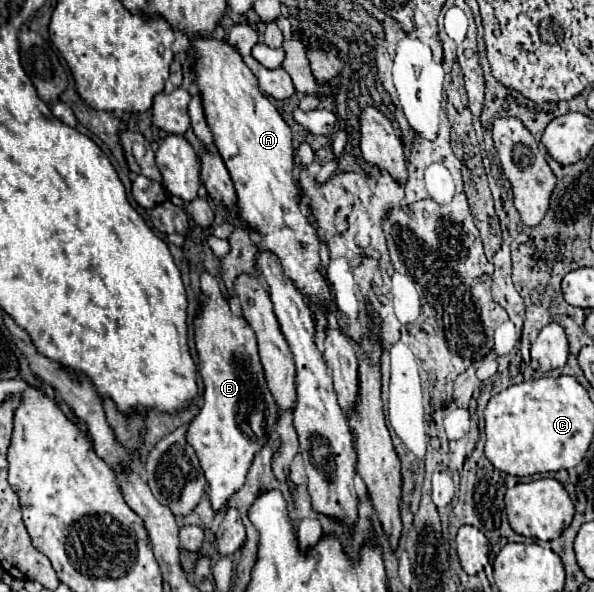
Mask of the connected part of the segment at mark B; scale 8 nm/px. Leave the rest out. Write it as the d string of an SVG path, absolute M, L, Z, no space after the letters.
M200 274L200 288L204 302L194 318L194 340L204 380L204 402L196 418L188 424L186 442L196 450L208 480L210 502L214 510L220 510L226 500L242 488L254 454L260 452L268 440L266 422L278 420L278 404L266 386L256 336L250 324L242 316L232 314L230 304L222 296L218 280L212 274Z

